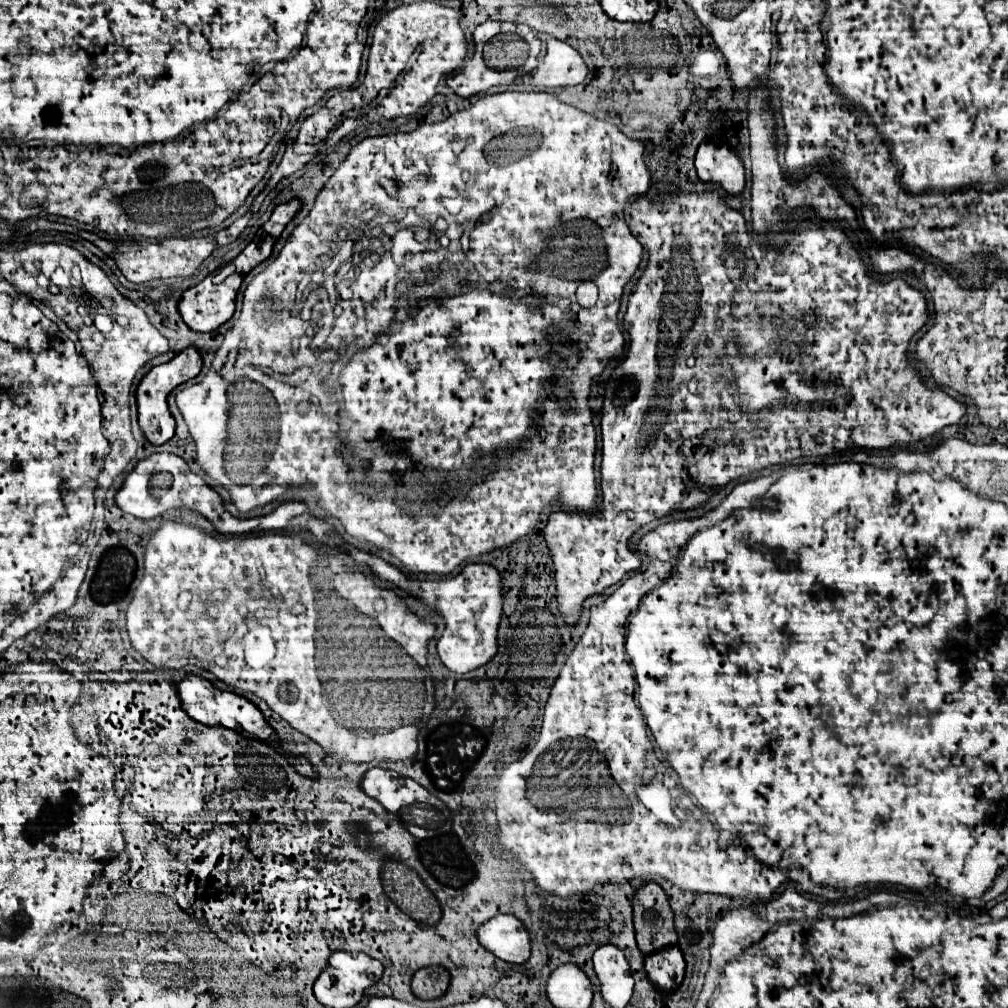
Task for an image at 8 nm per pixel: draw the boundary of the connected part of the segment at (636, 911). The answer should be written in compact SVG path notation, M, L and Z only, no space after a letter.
M647 884L637 890L633 900L633 922L637 946L643 954L651 954L677 944L673 912L661 886Z

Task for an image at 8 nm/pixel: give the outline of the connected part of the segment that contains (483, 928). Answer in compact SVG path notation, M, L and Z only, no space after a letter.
M497 914L483 922L477 930L477 940L483 948L505 962L523 964L529 958L529 934L521 920L511 914Z

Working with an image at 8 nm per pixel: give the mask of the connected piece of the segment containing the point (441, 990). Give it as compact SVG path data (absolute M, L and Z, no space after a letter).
M427 966L413 976L413 994L421 1000L441 998L449 988L449 972L441 966Z

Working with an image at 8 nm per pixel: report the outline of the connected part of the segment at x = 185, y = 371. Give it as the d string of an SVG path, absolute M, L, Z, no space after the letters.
M187 348L187 350L179 352L179 354L177 354L173 360L169 360L167 364L153 366L153 368L145 374L145 378L141 380L141 384L139 384L135 396L137 396L137 408L139 408L139 426L141 426L145 438L147 438L151 444L161 446L161 444L165 444L169 438L173 438L173 434L175 434L175 420L173 420L173 416L171 416L169 410L167 410L167 396L169 396L169 392L171 392L175 386L179 386L179 384L183 384L183 382L195 378L199 372L201 372L201 356L199 356L199 352L197 352L195 348Z

